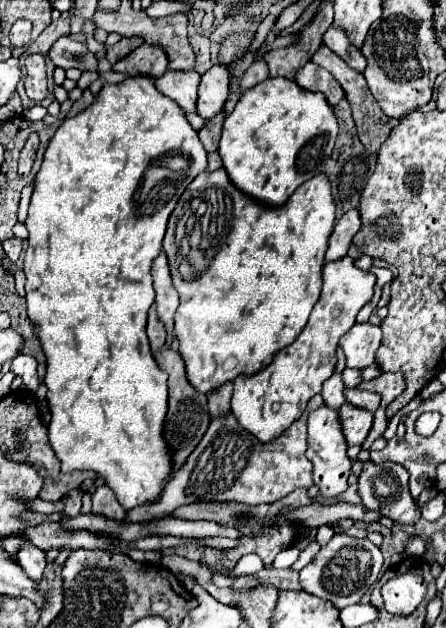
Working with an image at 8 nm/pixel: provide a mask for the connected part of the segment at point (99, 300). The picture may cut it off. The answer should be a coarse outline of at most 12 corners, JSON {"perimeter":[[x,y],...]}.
{"perimeter":[[105,83],[35,175],[49,443],[125,509],[171,473],[153,259],[207,151]]}

